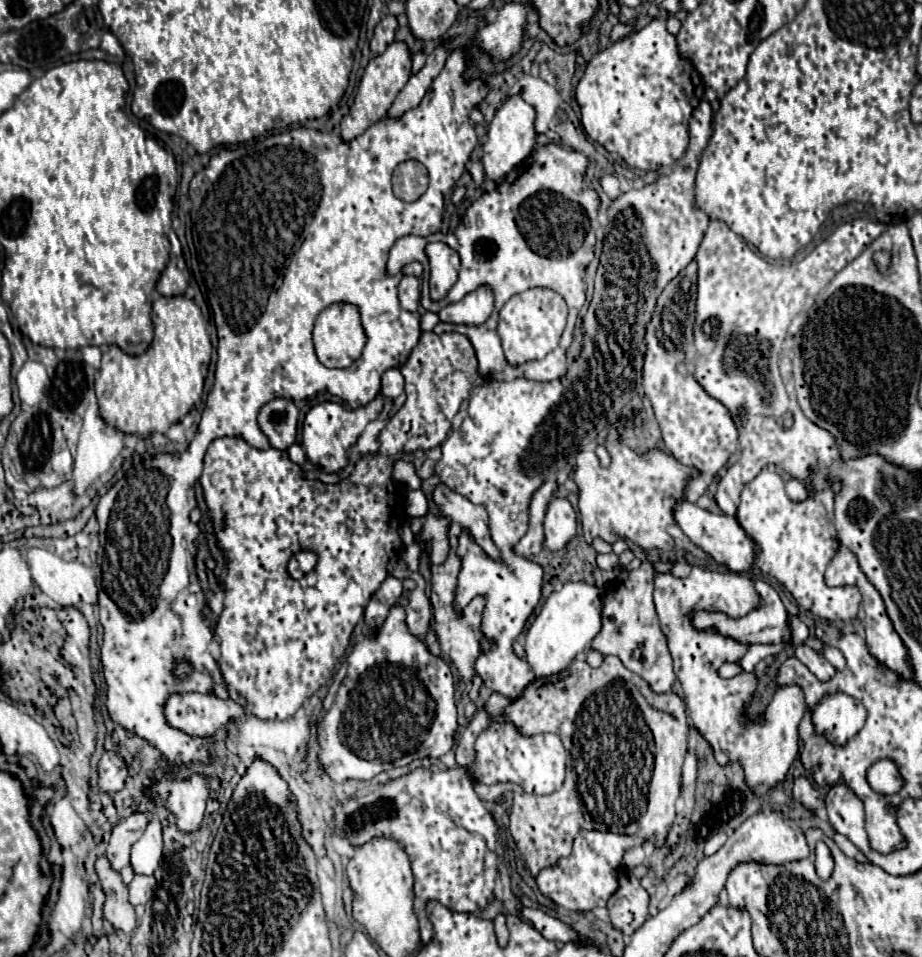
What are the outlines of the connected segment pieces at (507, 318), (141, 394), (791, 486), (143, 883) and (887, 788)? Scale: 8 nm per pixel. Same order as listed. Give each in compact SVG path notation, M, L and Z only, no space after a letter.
M529 289L513 295L499 311L499 337L503 343L505 359L511 365L523 365L527 361L543 359L551 349L557 347L559 337L565 329L567 305L553 289Z
M185 295L157 297L153 303L153 325L155 337L141 357L123 353L123 349L111 345L109 351L103 353L99 379L95 383L101 417L123 433L135 433L139 437L149 437L155 431L167 433L169 425L177 423L187 411L195 407L197 401L201 401L213 350L211 339L207 335L207 321L201 315L201 309Z
M791 479L787 481L787 495L791 497L791 501L803 501L803 497L807 497L807 491L797 479Z
M135 875L133 881L129 883L129 901L131 905L143 905L149 901L149 897L153 895L153 887L155 887L155 877L143 877L143 875Z
M879 759L871 769L867 771L869 785L883 795L895 795L903 787L903 777L899 773L899 767L891 759Z

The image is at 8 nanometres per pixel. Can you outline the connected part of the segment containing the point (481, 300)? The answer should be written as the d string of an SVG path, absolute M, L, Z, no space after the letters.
M489 287L465 295L459 303L441 309L441 321L457 321L459 325L481 325L493 313L493 293Z

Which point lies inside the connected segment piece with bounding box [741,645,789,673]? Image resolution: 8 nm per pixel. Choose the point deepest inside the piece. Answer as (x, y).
(755, 653)

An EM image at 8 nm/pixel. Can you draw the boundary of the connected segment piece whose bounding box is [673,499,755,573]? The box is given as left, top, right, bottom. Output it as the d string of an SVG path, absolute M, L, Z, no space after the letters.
M685 499L677 503L673 515L675 515L675 523L681 527L681 531L695 545L699 545L703 551L707 551L717 563L727 565L735 573L747 571L753 565L753 559L755 559L755 543L745 535L745 531L741 529L741 525L737 523L735 517L729 517L729 515L723 515L723 513L721 515L709 513L709 511L697 507L695 503L689 503Z

